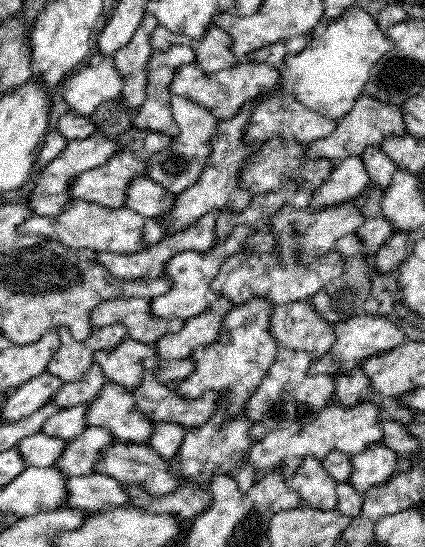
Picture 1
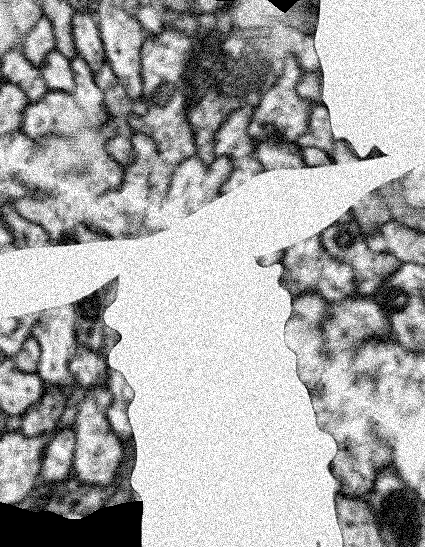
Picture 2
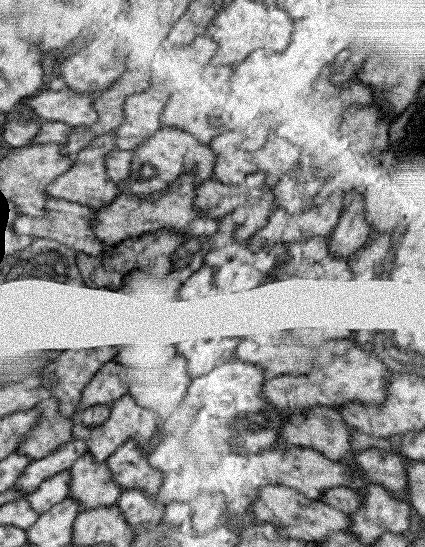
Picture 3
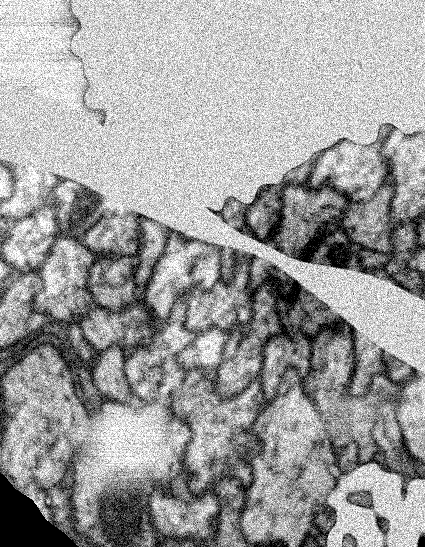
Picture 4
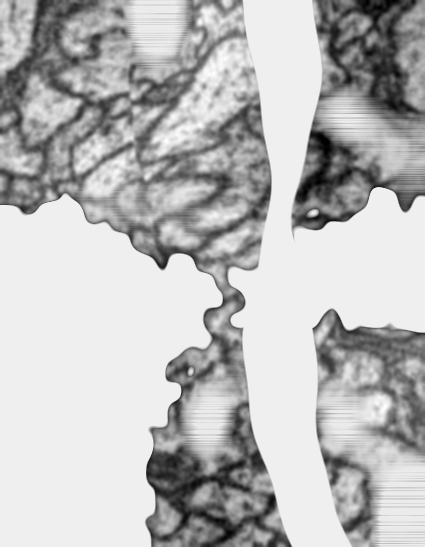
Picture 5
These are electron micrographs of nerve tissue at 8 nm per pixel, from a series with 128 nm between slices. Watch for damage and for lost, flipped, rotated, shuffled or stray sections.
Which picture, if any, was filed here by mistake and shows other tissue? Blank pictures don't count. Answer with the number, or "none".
none

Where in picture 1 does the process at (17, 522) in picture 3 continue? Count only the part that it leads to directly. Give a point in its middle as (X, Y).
(38, 451)

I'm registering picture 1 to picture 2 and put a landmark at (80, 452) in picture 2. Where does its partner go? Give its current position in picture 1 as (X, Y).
(402, 389)

